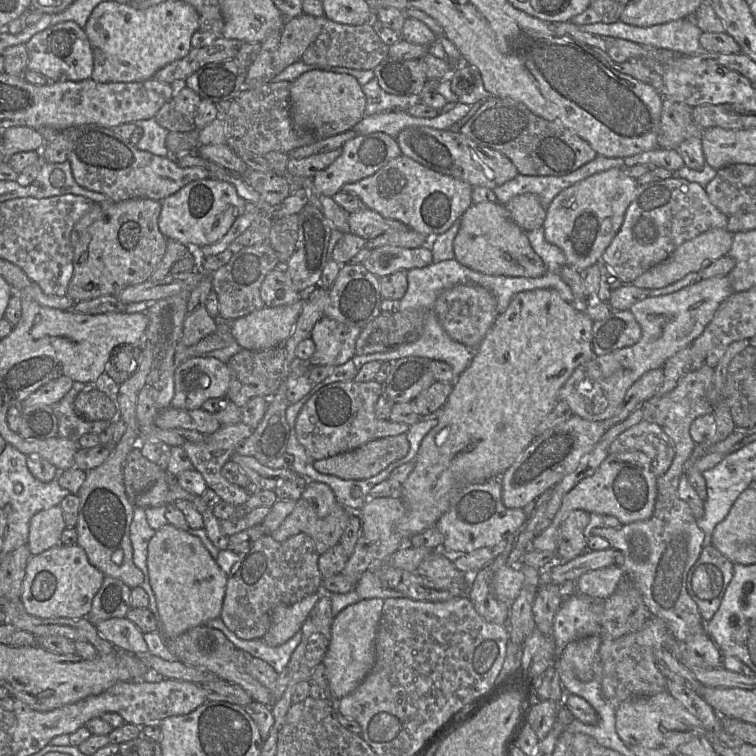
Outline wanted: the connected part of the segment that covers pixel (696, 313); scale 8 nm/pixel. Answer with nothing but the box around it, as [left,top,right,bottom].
[559,275,733,421]

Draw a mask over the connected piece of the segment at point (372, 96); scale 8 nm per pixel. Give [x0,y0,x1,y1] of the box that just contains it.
[361,78,420,116]

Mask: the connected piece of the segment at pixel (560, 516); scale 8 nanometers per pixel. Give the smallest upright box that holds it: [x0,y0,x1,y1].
[530,451,657,552]

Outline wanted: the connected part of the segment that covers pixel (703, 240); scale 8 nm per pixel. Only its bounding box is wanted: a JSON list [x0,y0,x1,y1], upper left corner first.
[631,228,733,289]

